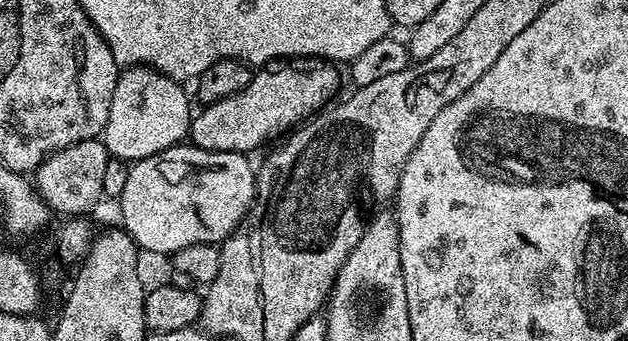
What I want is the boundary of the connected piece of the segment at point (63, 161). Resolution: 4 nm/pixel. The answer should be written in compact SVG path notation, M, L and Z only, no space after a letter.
M102 139L70 144L40 162L33 173L35 190L52 213L60 212L60 217L79 218L91 214L87 212L93 211L99 200L104 199L103 180L108 159L109 153Z

